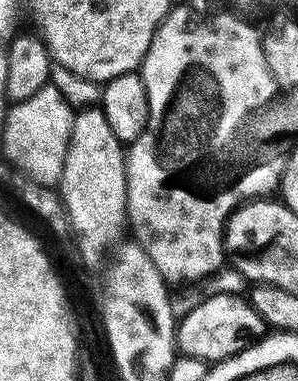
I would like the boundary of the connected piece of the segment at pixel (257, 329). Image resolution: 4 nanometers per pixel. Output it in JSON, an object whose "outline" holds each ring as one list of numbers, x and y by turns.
{"outline":[[213,293,207,297,178,323,178,349,185,357,207,364,226,362,244,353,256,340,267,337,265,320,250,307,245,297]]}

